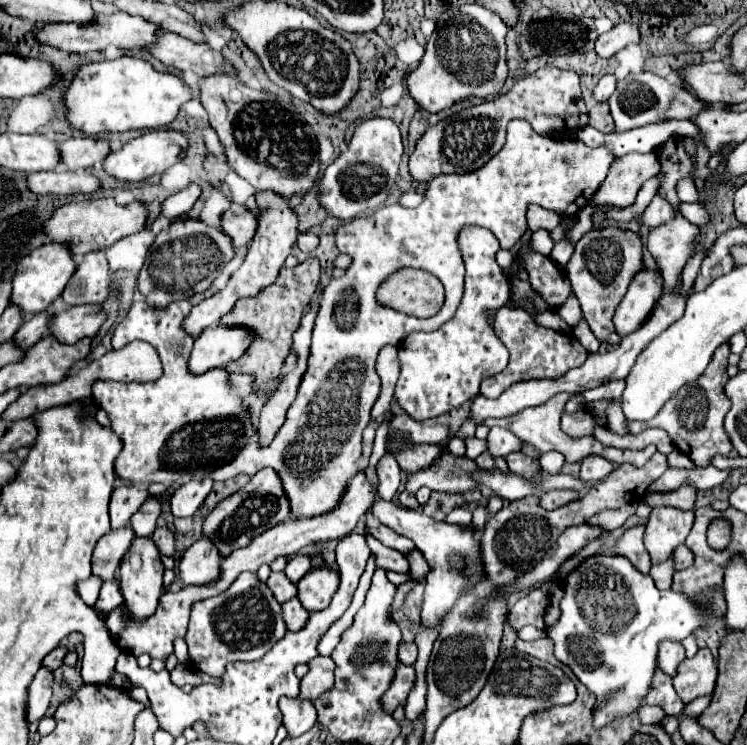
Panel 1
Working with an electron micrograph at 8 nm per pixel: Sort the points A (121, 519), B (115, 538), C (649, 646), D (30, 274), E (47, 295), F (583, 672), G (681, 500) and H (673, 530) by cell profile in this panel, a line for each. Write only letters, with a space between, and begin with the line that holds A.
A
B
C F
D E
G
H

